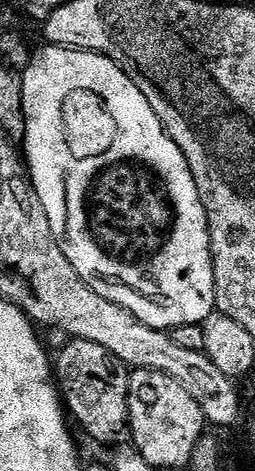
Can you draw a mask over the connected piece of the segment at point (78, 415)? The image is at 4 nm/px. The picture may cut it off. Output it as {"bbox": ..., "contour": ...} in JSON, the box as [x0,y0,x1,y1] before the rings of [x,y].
{"bbox":[54,339,130,447],"contour":[[[72,339],[54,357],[54,379],[58,384],[60,396],[67,412],[70,414],[71,420],[75,424],[77,421],[88,432],[90,440],[101,441],[104,445],[112,445],[111,447],[119,446],[123,442],[120,440],[123,437],[125,440],[130,433],[130,426],[128,424],[129,376],[130,370],[127,365],[122,363],[122,359],[118,359],[118,355],[110,355],[110,351],[106,351],[106,347],[98,347],[98,343]]]}

